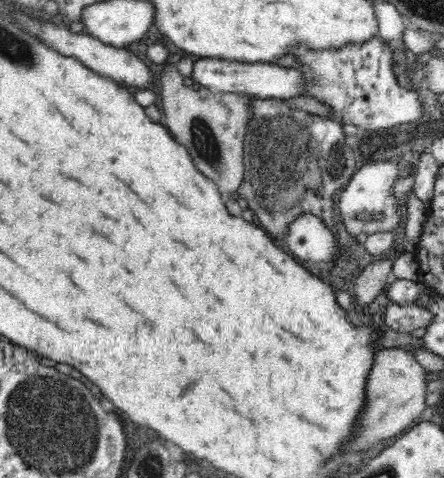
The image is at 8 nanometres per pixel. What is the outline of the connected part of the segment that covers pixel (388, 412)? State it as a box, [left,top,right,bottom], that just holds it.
[348,347,428,450]

